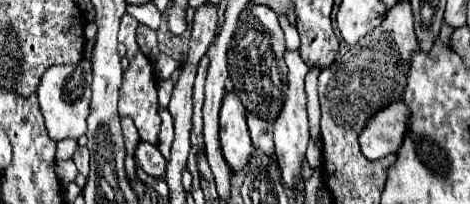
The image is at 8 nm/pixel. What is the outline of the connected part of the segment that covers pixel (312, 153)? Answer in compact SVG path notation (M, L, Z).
M310 140L306 150L306 160L311 168L317 168L320 164L321 149Z

